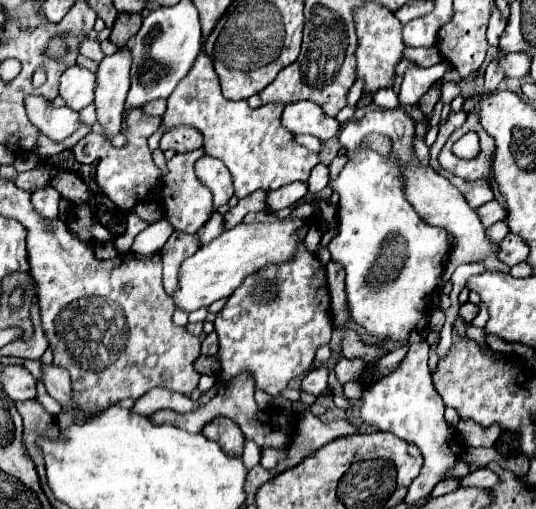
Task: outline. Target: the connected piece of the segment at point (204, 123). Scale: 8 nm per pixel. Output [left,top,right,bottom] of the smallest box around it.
[163,49,319,199]

